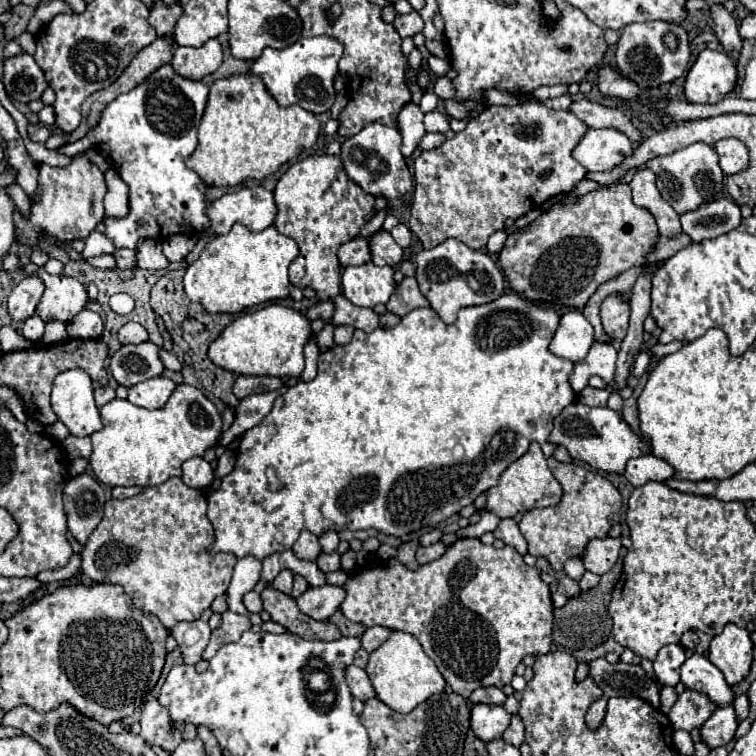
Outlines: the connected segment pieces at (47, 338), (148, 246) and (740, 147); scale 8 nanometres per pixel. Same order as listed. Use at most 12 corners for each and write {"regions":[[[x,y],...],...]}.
{"regions":[[[48,323],[42,341],[60,343],[68,339],[66,323]],[[138,243],[140,269],[166,269],[160,243]],[[734,137],[714,145],[726,175],[748,167],[746,145]]]}

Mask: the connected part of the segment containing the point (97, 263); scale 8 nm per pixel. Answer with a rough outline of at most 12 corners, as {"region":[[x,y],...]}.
{"region":[[98,255],[88,261],[98,269],[116,269],[112,255]]}

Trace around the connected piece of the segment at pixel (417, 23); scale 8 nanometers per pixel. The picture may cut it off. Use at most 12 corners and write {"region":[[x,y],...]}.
{"region":[[416,11],[396,15],[394,27],[400,37],[412,37],[424,29]]}

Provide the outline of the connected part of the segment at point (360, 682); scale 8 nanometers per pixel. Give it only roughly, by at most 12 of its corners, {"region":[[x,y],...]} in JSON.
{"region":[[350,665],[346,685],[360,701],[374,697],[366,671]]}

